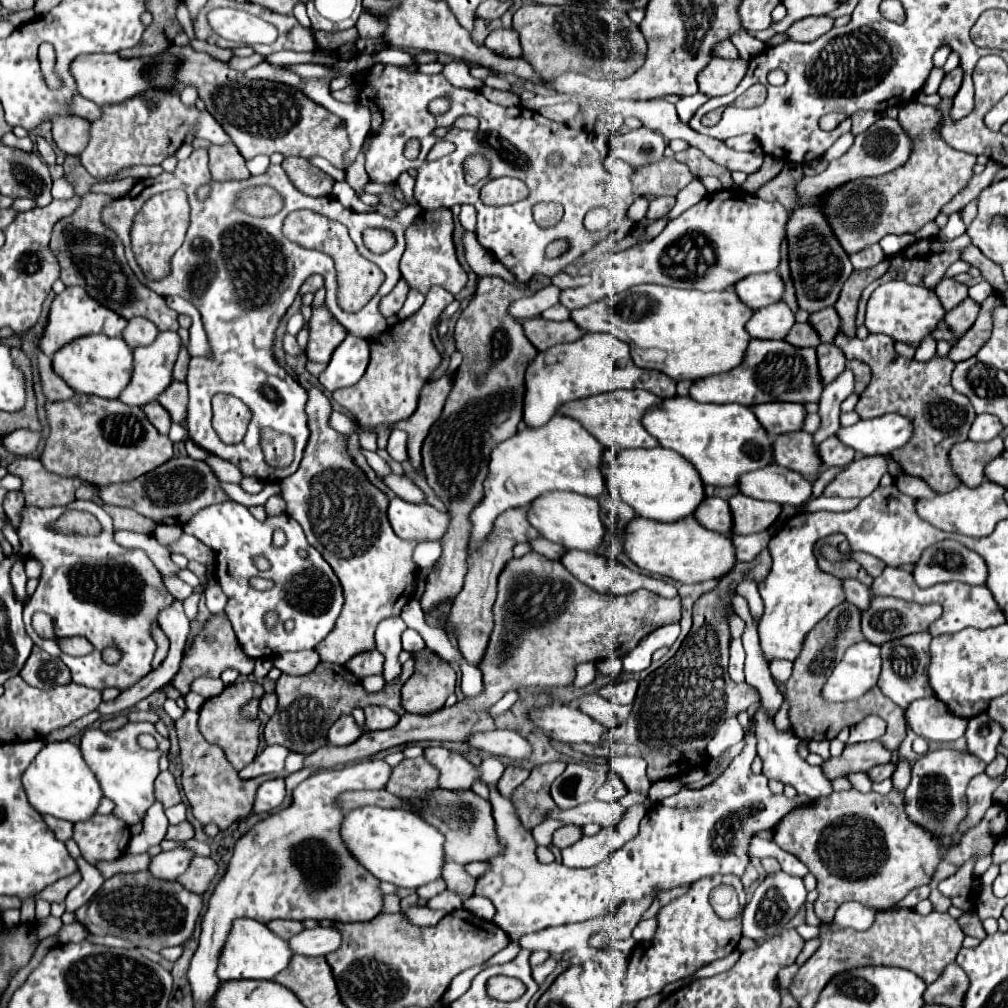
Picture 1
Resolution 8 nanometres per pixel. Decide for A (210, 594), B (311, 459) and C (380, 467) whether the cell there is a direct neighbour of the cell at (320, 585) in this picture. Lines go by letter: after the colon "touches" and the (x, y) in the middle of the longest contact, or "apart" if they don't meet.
A: touches (223, 593)
B: touches (315, 548)
C: apart

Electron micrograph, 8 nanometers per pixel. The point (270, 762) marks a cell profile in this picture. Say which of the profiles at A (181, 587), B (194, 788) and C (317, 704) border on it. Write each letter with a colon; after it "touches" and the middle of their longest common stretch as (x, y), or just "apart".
A: apart
B: touches (258, 775)
C: touches (281, 745)

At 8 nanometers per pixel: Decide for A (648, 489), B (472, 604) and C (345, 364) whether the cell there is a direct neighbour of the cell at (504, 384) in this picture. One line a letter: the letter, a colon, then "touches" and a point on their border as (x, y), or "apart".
A: apart
B: touches (463, 580)
C: apart

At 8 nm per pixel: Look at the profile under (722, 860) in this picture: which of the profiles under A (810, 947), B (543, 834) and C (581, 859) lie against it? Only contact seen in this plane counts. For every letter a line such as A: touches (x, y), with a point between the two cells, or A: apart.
A: apart
B: touches (533, 838)
C: touches (624, 843)

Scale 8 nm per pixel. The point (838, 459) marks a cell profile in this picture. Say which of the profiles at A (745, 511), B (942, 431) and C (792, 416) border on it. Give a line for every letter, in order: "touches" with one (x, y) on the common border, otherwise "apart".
A: apart
B: apart
C: apart

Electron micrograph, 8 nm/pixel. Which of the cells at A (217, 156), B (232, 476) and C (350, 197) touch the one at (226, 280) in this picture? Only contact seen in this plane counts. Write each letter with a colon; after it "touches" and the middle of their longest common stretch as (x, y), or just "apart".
A: touches (219, 180)
B: touches (230, 462)
C: touches (350, 208)

